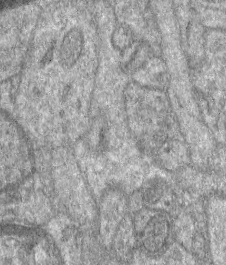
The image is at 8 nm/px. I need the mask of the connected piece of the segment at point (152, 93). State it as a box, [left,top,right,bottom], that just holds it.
[124,81,171,140]

